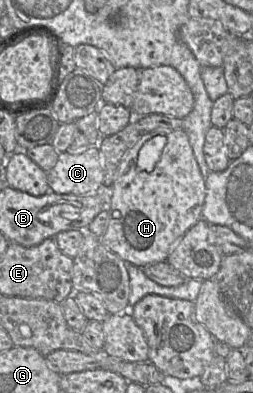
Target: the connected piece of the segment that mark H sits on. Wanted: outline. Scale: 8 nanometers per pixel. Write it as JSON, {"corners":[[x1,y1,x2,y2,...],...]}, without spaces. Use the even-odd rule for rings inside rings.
{"corners":[[157,129,142,133,123,157,117,179,111,187,103,187,103,193,106,193,105,210,109,212,108,227,101,237,103,245,126,264,137,267,166,261,175,244,202,219,205,201,204,178,186,132,183,129]]}

